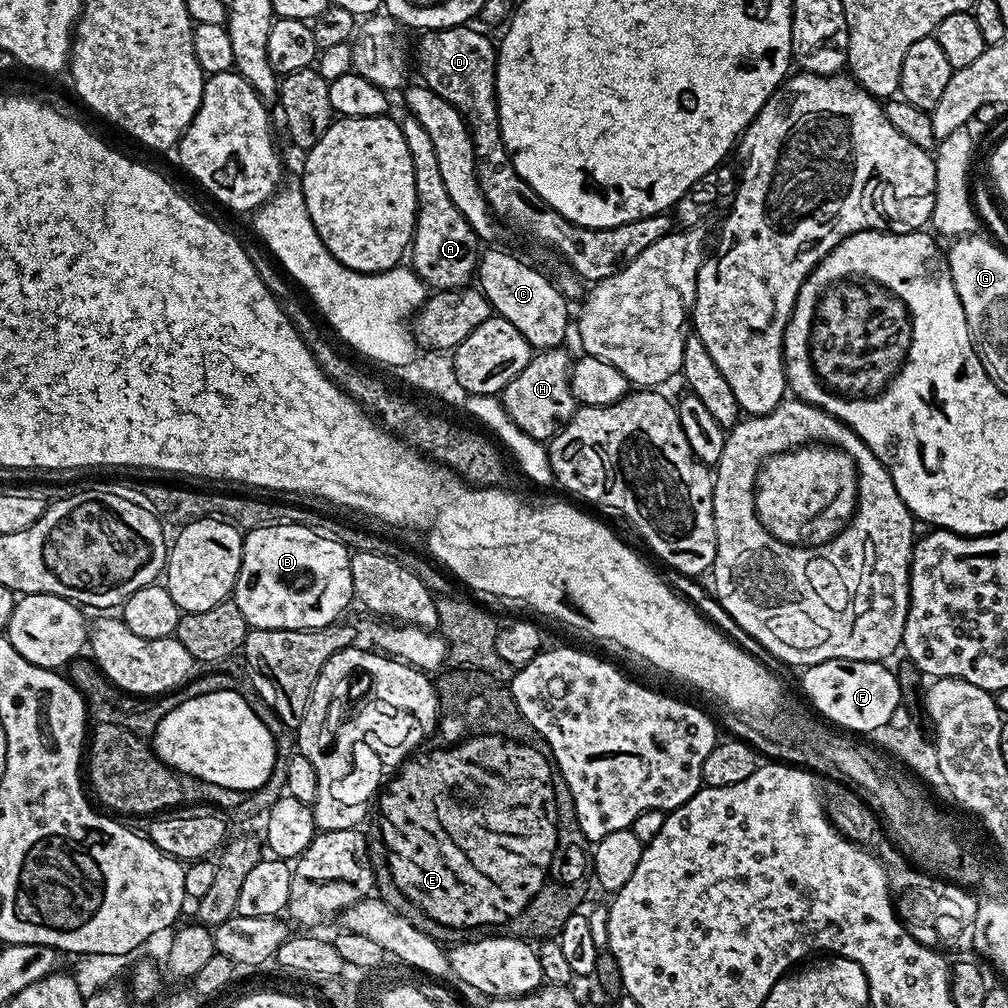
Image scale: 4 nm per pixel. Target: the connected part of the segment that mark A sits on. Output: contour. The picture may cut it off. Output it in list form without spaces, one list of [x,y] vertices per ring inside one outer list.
[[[411,114],[399,121],[402,134],[406,138],[406,146],[414,162],[414,182],[416,183],[416,231],[412,233],[410,245],[411,269],[432,290],[451,290],[465,287],[468,280],[473,279],[478,268],[478,257],[482,252],[482,244],[475,230],[462,218],[462,214],[450,202],[450,194],[446,194],[446,186],[442,182],[442,173],[438,171],[438,157],[434,154],[434,142],[430,142],[430,134],[426,134],[426,126],[418,122]]]

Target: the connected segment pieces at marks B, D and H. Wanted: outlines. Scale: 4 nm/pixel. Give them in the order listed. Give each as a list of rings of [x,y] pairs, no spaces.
[[[300,523],[265,524],[244,536],[242,566],[238,570],[234,599],[251,627],[266,630],[325,628],[327,624],[337,623],[348,603],[353,603],[350,549],[335,535]]]
[[[461,26],[459,28],[434,28],[419,33],[420,45],[414,48],[414,64],[420,67],[419,79],[425,88],[434,90],[442,98],[446,98],[464,115],[464,120],[472,134],[474,150],[476,151],[476,181],[480,184],[480,193],[484,201],[492,210],[492,215],[497,221],[509,224],[517,228],[524,236],[533,236],[540,244],[553,248],[566,263],[571,271],[581,281],[595,282],[610,278],[616,272],[621,272],[626,265],[634,262],[642,250],[654,246],[658,238],[673,231],[674,220],[671,215],[661,214],[658,216],[644,216],[641,220],[626,222],[617,228],[583,228],[577,224],[571,224],[562,214],[554,211],[541,196],[529,186],[523,178],[516,173],[514,166],[508,157],[508,151],[500,137],[500,119],[498,118],[498,106],[496,105],[496,54],[498,51],[494,40],[475,32],[472,26]]]
[[[563,347],[537,351],[526,366],[526,370],[522,370],[518,378],[511,380],[502,393],[502,403],[509,418],[530,438],[541,442],[551,440],[560,432],[566,426],[566,422],[570,422],[578,407],[568,381],[570,356],[568,360],[564,351]]]

